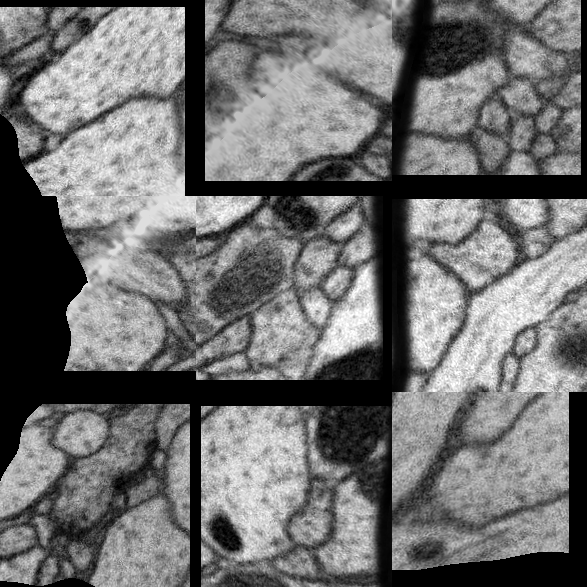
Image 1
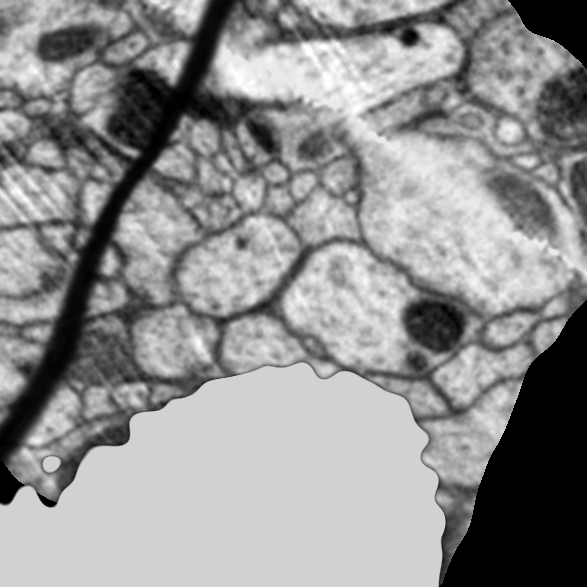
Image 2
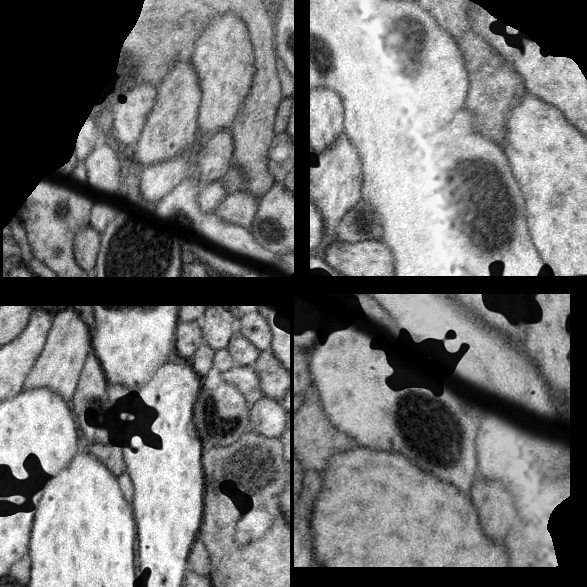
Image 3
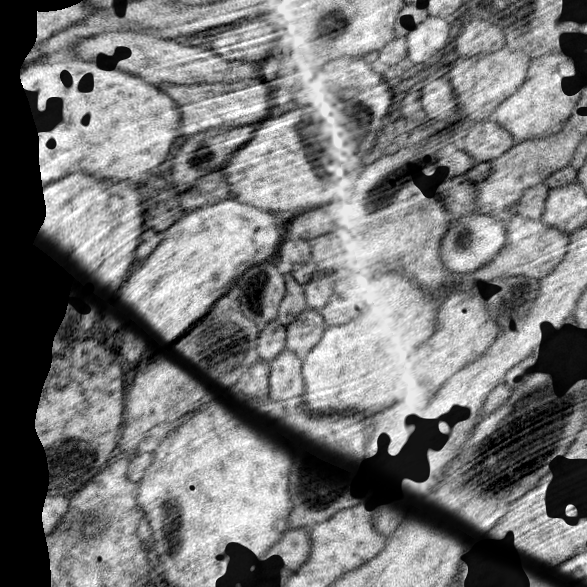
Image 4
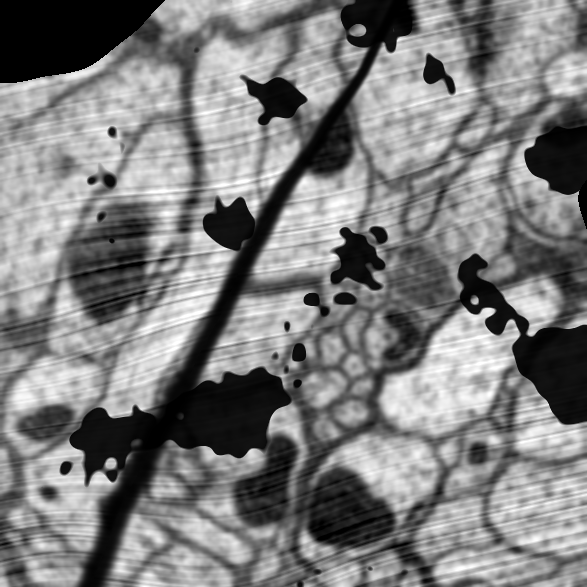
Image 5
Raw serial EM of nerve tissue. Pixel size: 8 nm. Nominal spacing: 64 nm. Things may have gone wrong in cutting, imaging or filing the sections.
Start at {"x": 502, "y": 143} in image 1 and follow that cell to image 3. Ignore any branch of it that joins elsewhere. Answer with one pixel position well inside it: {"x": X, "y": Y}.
{"x": 241, "y": 208}

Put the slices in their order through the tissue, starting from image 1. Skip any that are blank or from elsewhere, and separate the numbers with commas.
1, 5, 3, 4, 2

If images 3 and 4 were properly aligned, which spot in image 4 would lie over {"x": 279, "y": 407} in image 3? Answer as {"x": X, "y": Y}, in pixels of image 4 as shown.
{"x": 282, "y": 356}

